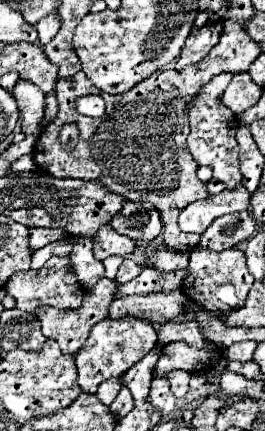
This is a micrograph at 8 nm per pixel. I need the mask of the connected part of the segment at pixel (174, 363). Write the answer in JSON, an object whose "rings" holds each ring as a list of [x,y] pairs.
{"rings":[[[184,342],[166,344],[162,350],[162,356],[154,368],[154,376],[156,374],[164,376],[164,374],[172,372],[174,368],[182,368],[188,372],[202,372],[202,370],[206,370],[206,366],[210,366],[212,356],[214,356],[212,352],[192,348]]]}

